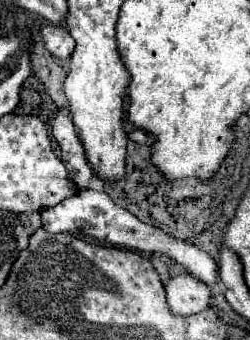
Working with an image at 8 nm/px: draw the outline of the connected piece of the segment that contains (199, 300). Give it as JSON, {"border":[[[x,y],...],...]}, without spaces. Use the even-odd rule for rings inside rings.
{"border":[[[179,274],[167,282],[165,290],[167,304],[175,314],[189,316],[209,308],[211,290],[207,284],[201,284],[201,280],[197,280],[195,276]]]}

